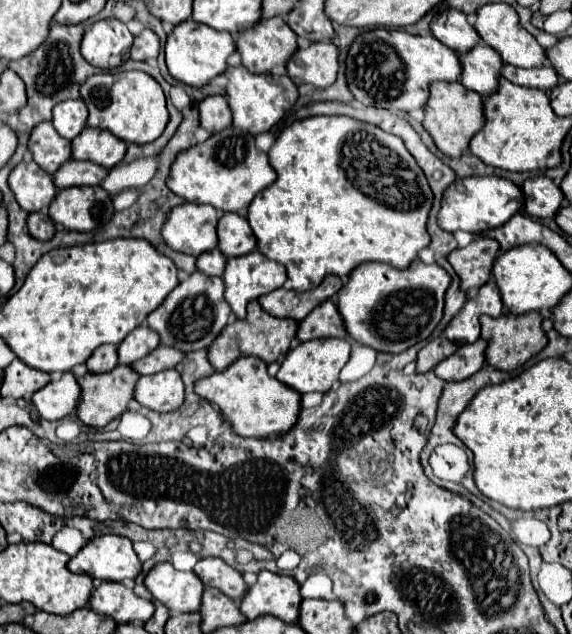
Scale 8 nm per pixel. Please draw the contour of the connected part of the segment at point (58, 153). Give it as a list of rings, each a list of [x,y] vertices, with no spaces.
[[[41,122],[31,130],[27,150],[31,152],[33,160],[49,174],[53,174],[61,162],[67,162],[71,158],[69,140],[61,138],[51,122]]]

